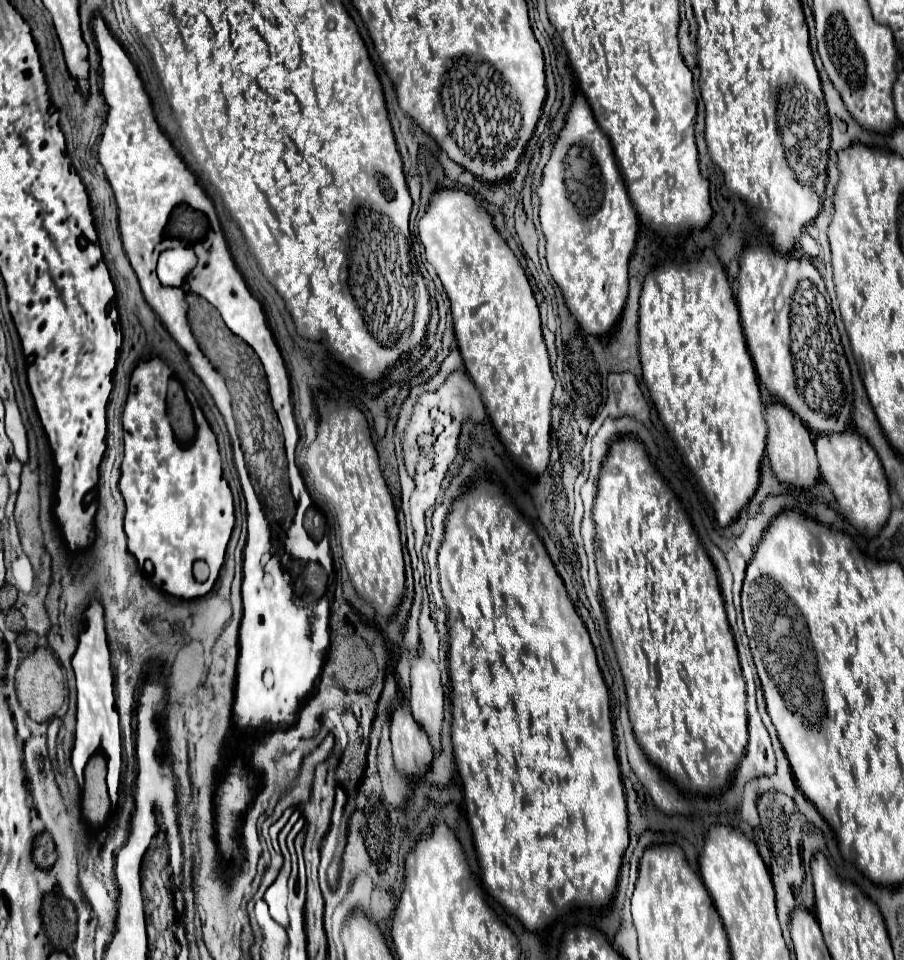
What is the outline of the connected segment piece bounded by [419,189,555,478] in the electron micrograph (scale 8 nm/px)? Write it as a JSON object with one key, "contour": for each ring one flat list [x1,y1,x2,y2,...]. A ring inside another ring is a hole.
{"contour":[[441,189,435,191,429,209,419,219,419,237,425,245,425,257,435,267,451,301,451,315,455,325,455,337,465,361,465,369,473,379,487,415,497,431,497,437,505,445,523,470,532,478,545,473,549,465,549,439,551,439,551,393,555,379,547,357,545,339,541,335,541,319,537,301,523,267,515,253,495,231,491,215,483,211,473,195,465,191]]}

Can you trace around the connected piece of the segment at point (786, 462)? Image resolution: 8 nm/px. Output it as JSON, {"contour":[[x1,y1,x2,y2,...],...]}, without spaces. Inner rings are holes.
{"contour":[[775,401,765,407,765,423,767,423,767,457,771,463,771,469,775,477,781,483,789,483,801,489,809,489,817,483,819,479,819,469,817,469,817,455,813,447,813,437,809,429,787,409,783,403]]}

